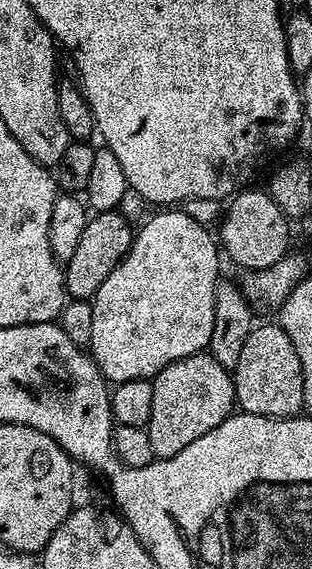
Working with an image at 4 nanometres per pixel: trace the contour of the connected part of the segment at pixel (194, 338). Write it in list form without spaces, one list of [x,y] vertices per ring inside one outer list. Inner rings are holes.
[[[159,210],[156,216],[151,216],[143,224],[143,229],[134,233],[131,241],[131,249],[127,251],[127,257],[124,258],[119,265],[113,270],[113,274],[109,274],[109,278],[105,278],[105,282],[101,282],[101,290],[97,290],[97,294],[90,301],[93,314],[92,338],[89,345],[89,355],[98,366],[100,374],[109,382],[120,384],[121,382],[129,382],[130,380],[151,380],[161,370],[165,370],[165,366],[169,366],[173,362],[177,362],[186,356],[192,356],[198,352],[204,351],[209,342],[209,338],[213,338],[213,310],[215,309],[215,284],[221,279],[219,272],[219,256],[221,260],[221,248],[217,243],[216,237],[202,224],[199,220],[194,220],[187,212],[175,212],[179,210]]]

